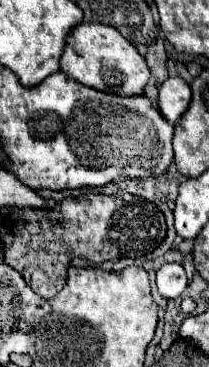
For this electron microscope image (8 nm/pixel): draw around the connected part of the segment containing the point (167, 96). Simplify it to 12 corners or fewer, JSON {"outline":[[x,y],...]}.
{"outline":[[180,76],[158,84],[158,108],[176,124],[192,92]]}

